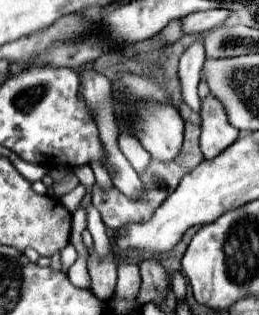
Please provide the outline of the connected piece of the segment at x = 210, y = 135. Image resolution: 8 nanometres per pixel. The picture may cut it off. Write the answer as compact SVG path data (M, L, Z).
M207 95L201 105L201 151L205 159L215 159L237 139L237 135L239 131L229 125L221 103L217 103L213 95Z

